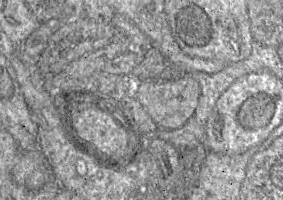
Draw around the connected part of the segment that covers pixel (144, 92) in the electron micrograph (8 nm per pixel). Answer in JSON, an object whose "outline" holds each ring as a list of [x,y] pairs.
{"outline":[[[188,74],[171,80],[134,81],[133,95],[157,128],[177,129],[193,115],[198,105],[200,85]]]}

